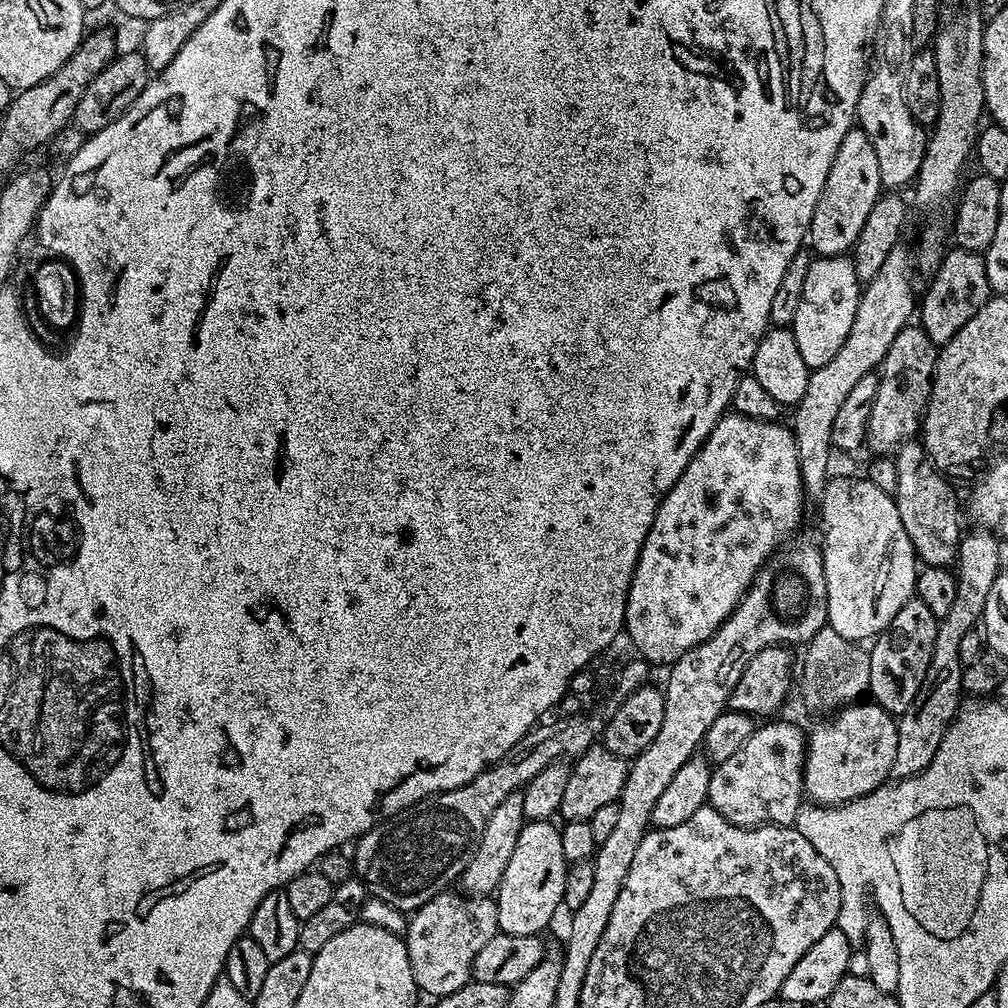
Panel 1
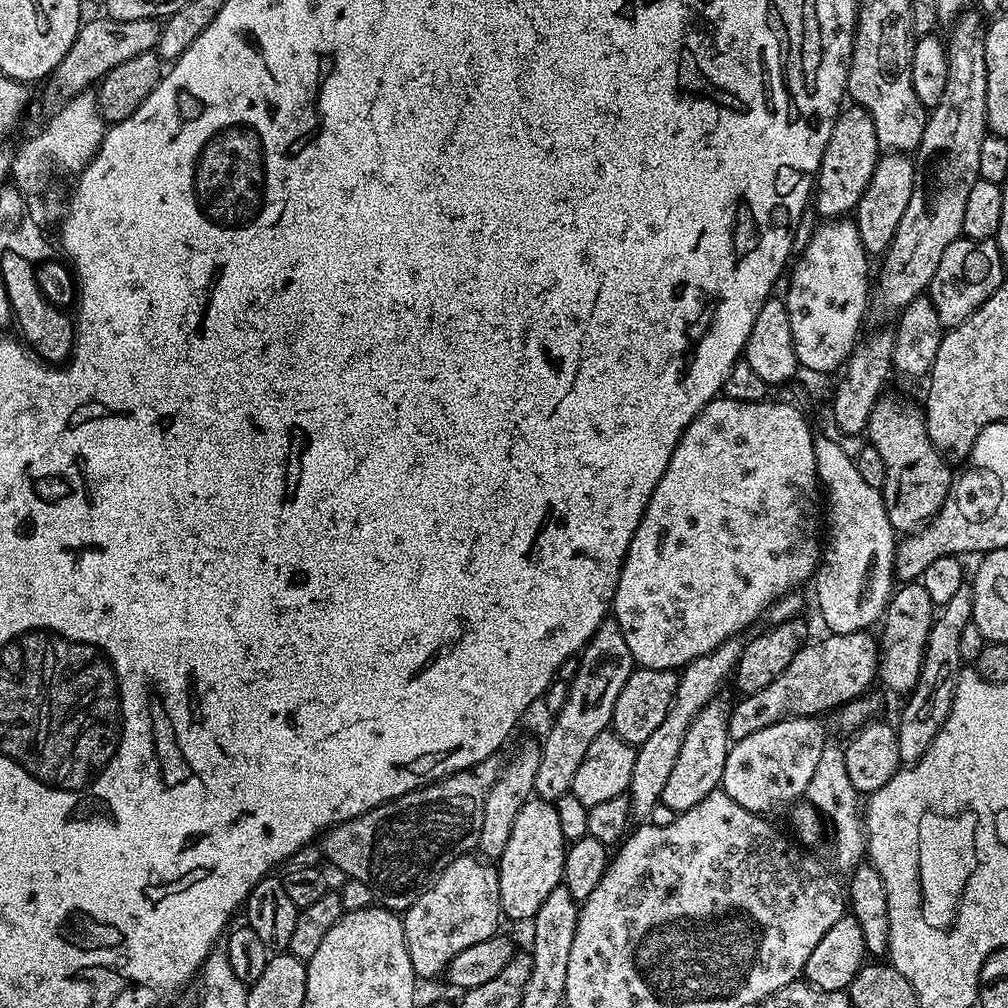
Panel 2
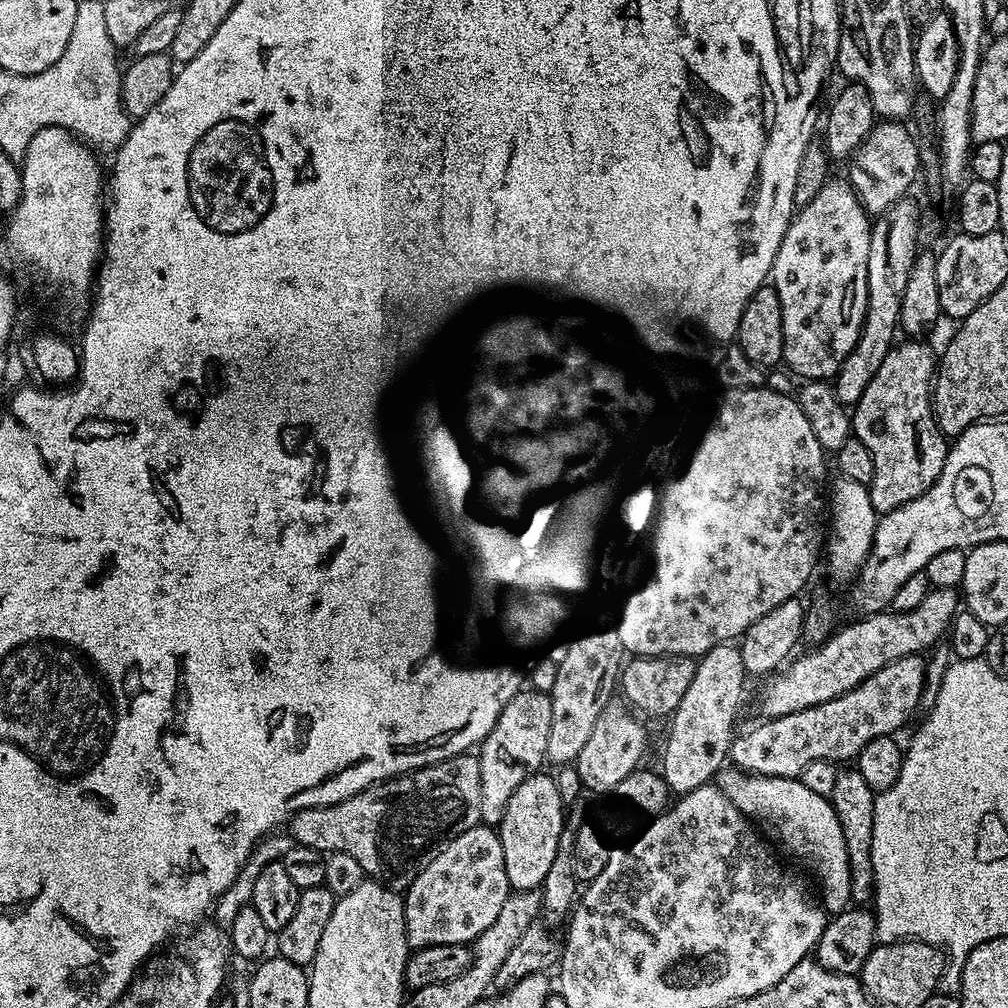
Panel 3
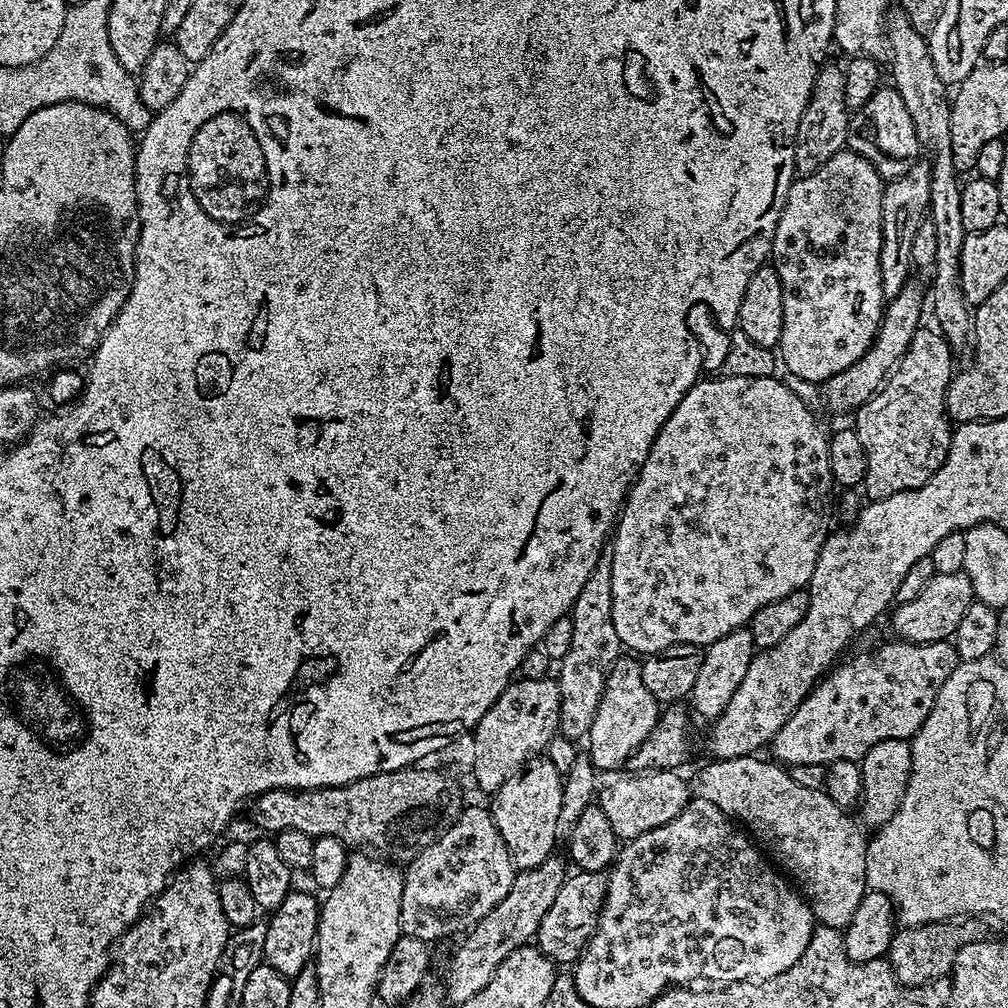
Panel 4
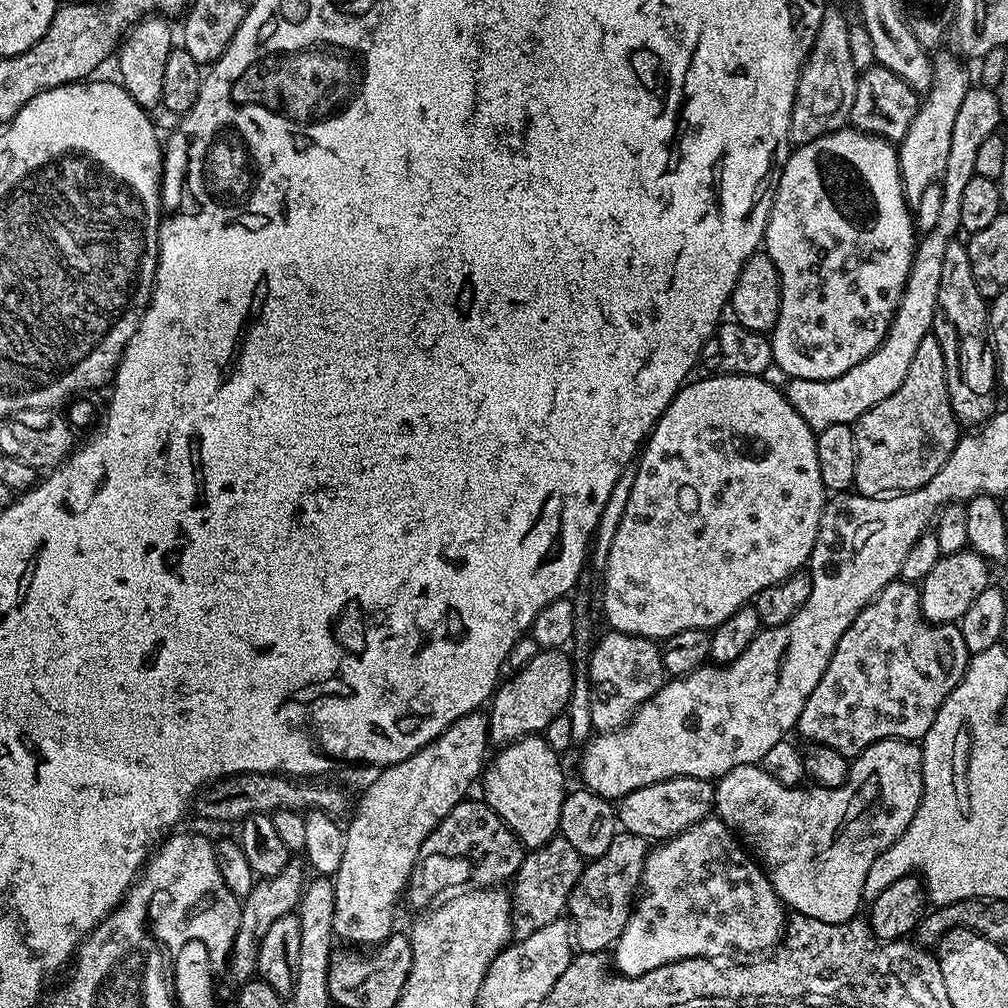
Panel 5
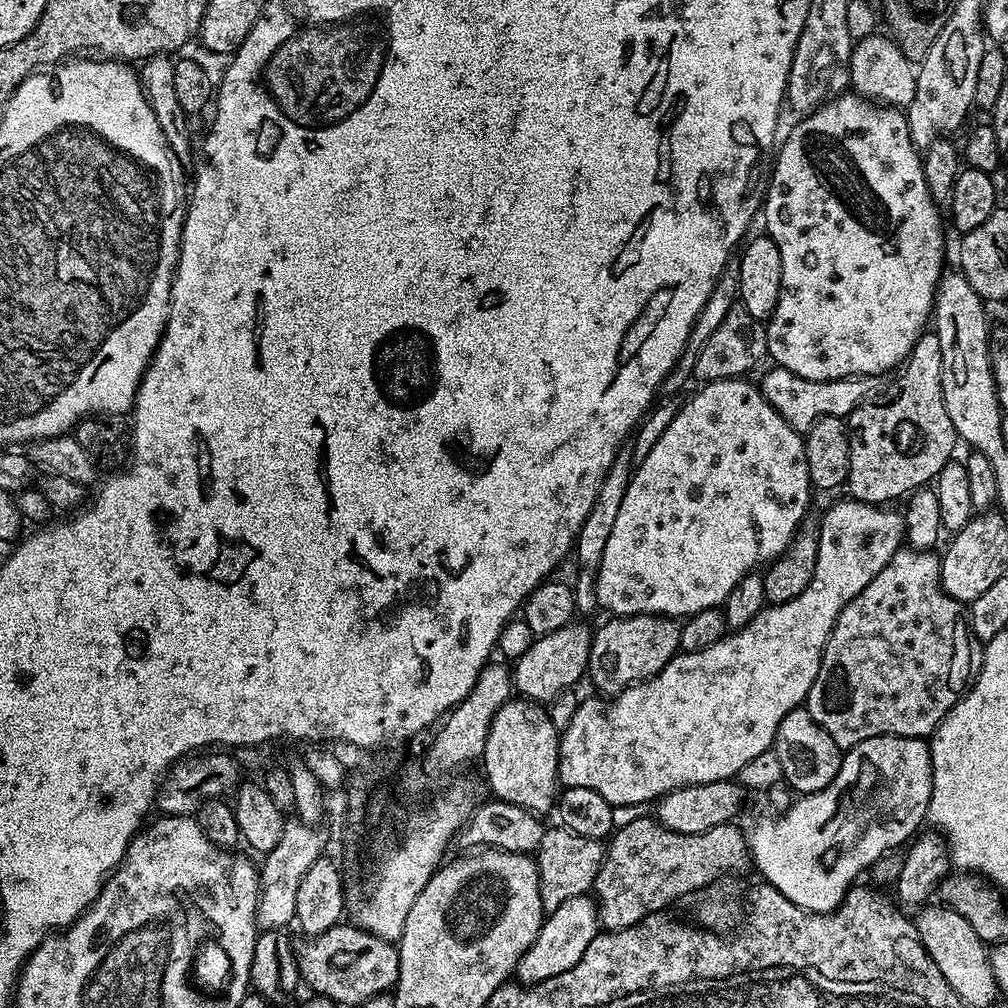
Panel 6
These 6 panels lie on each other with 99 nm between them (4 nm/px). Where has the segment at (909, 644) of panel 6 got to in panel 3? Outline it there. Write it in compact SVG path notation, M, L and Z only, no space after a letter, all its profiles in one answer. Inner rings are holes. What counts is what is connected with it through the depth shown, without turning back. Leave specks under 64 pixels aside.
M919 655L914 656L903 656L898 658L894 662L890 662L886 666L882 666L882 670L878 670L874 674L870 674L870 678L866 678L861 684L858 685L854 690L850 690L846 694L842 694L838 698L834 698L830 702L822 702L818 706L810 706L806 710L801 712L795 712L794 714L786 714L780 716L777 720L765 719L764 724L760 724L757 728L752 728L748 733L745 734L744 740L740 738L733 739L732 751L730 753L730 760L735 767L739 768L740 771L749 773L754 776L790 776L793 778L799 777L801 773L806 770L806 766L815 760L830 760L833 762L848 762L851 758L859 757L862 749L866 747L870 742L874 742L874 738L882 738L883 736L892 736L896 734L896 731L911 718L916 712L916 707L921 707L922 697L924 694L924 669L926 667L925 661L921 659Z

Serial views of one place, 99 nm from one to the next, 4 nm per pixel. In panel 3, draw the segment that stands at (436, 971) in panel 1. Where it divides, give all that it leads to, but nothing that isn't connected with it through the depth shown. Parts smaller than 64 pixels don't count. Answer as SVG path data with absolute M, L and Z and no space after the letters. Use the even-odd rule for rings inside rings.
M483 822L458 834L450 843L443 845L431 860L414 878L414 882L403 893L404 897L404 929L408 935L408 947L415 950L439 944L471 945L498 918L498 910L502 910L502 902L510 894L506 878L506 858L502 858L502 842L500 833L495 827Z

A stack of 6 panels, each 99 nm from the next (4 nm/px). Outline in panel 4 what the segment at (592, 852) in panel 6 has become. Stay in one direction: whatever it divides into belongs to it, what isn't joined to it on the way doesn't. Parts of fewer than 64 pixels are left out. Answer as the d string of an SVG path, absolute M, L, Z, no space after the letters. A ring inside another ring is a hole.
M553 854L533 868L523 869L517 875L516 880L510 886L510 894L486 914L463 937L464 945L452 956L452 965L448 968L448 992L446 988L446 1000L449 1005L459 1006L466 1002L466 998L474 998L478 990L494 978L494 970L502 966L502 962L513 952L515 948L523 948L535 937L538 926L542 926L542 918L550 905L554 903L554 897L558 890L562 890L566 879L564 872L565 861Z

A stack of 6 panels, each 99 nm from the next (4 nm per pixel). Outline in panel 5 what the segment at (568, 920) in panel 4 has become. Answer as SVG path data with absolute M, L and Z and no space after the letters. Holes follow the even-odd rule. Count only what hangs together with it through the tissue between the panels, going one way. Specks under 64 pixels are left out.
M620 830L617 831L614 842L610 842L606 854L602 854L585 867L584 873L578 878L578 882L570 894L566 909L567 915L570 917L571 927L574 929L574 944L580 952L603 953L604 948L611 949L615 945L616 939L620 937L620 932L626 926L626 922L632 913L640 886L640 875L644 869L645 855L645 840L641 836Z

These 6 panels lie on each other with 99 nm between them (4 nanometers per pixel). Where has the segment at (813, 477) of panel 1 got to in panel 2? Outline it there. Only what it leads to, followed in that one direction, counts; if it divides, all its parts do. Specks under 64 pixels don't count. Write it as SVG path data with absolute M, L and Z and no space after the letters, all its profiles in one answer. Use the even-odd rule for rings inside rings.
M968 10L951 25L952 33L946 36L946 55L948 73L946 74L946 90L942 90L942 98L928 112L928 121L922 130L922 142L914 153L916 181L914 194L910 194L910 202L902 214L902 222L898 222L898 230L894 230L894 238L888 251L884 253L880 264L880 277L874 280L874 304L884 312L899 314L914 298L925 295L928 283L934 278L934 270L938 270L938 262L942 262L942 254L950 242L961 239L962 213L966 210L966 198L970 195L970 186L980 179L978 174L978 154L982 147L982 138L989 135L986 118L986 42L985 29L980 28L981 13Z

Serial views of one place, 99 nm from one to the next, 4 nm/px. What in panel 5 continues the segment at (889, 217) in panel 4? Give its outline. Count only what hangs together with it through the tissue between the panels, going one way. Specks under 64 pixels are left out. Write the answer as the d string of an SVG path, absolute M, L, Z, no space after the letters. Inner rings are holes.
M955 55L952 56L935 57L932 66L932 87L928 89L920 107L916 109L916 117L910 122L910 130L906 130L904 139L898 144L904 196L912 206L916 205L918 198L922 198L926 186L937 183L943 177L946 157L950 155L954 118L958 115L958 109L962 107L962 98L966 98L970 87L967 70L959 64L961 61Z

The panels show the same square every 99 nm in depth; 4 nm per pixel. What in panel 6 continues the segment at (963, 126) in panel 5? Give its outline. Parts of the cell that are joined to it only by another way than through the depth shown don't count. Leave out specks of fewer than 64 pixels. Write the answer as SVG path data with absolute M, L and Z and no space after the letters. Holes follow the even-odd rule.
M772 366L764 376L762 391L770 406L774 406L774 410L778 410L778 414L782 414L786 422L790 422L795 432L803 434L810 430L810 426L814 426L814 422L827 416L848 417L856 407L881 387L880 382L882 382L880 376L847 376L837 380L811 380L802 378L785 368Z

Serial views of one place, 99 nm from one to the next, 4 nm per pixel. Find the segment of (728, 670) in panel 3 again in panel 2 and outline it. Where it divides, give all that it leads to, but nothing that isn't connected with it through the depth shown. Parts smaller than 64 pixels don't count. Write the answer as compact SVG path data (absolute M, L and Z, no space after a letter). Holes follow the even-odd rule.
M717 698L690 722L686 730L686 738L682 738L682 750L678 750L678 759L674 762L674 771L666 782L660 795L660 804L669 808L669 813L679 814L690 810L690 806L698 806L706 794L717 791L721 787L720 779L726 770L726 758L730 741L728 738L729 701Z

